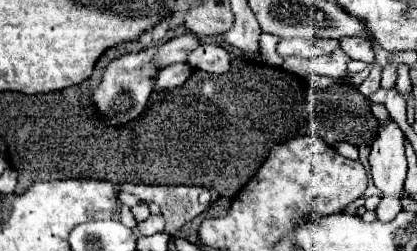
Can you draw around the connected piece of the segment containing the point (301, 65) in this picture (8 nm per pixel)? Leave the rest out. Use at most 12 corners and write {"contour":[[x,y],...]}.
{"contour":[[337,48],[313,60],[289,56],[285,68],[297,74],[347,76],[349,56]]}

